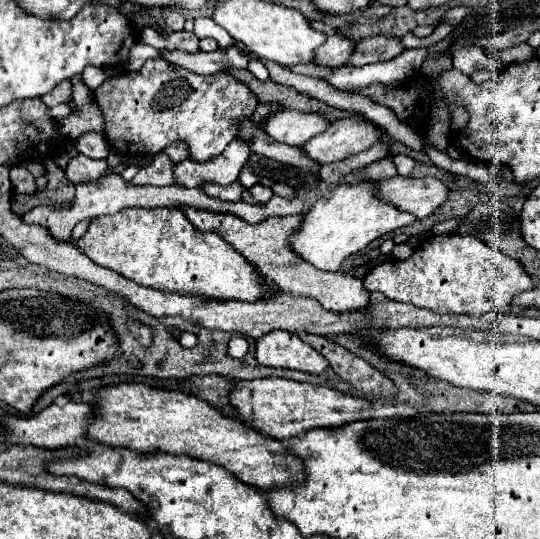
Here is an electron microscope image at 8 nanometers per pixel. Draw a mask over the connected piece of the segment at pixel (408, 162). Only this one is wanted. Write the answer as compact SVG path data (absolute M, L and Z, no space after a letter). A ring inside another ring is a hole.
M394 156L392 158L394 160L394 164L396 164L396 168L398 168L398 174L402 174L402 176L410 176L412 174L412 170L414 170L414 160L410 158L410 156Z

